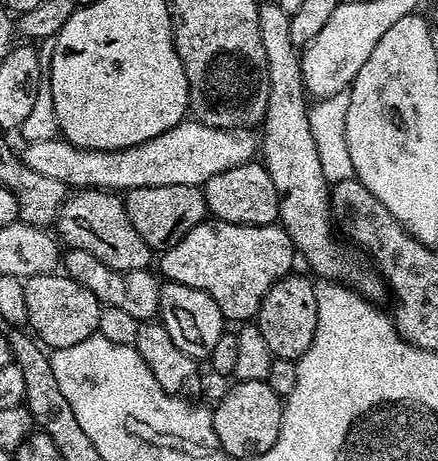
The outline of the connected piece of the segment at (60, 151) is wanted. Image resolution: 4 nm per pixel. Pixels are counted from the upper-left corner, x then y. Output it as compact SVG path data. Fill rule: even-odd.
M183 121L172 129L160 133L152 141L134 145L119 151L91 151L85 147L73 147L67 139L57 138L48 141L26 143L20 151L21 163L28 169L34 169L44 177L66 184L70 189L101 189L111 193L125 193L132 189L144 189L152 185L192 185L202 187L218 173L224 173L242 163L251 162L256 155L256 137L253 130L225 131L219 127L209 127L197 121Z

